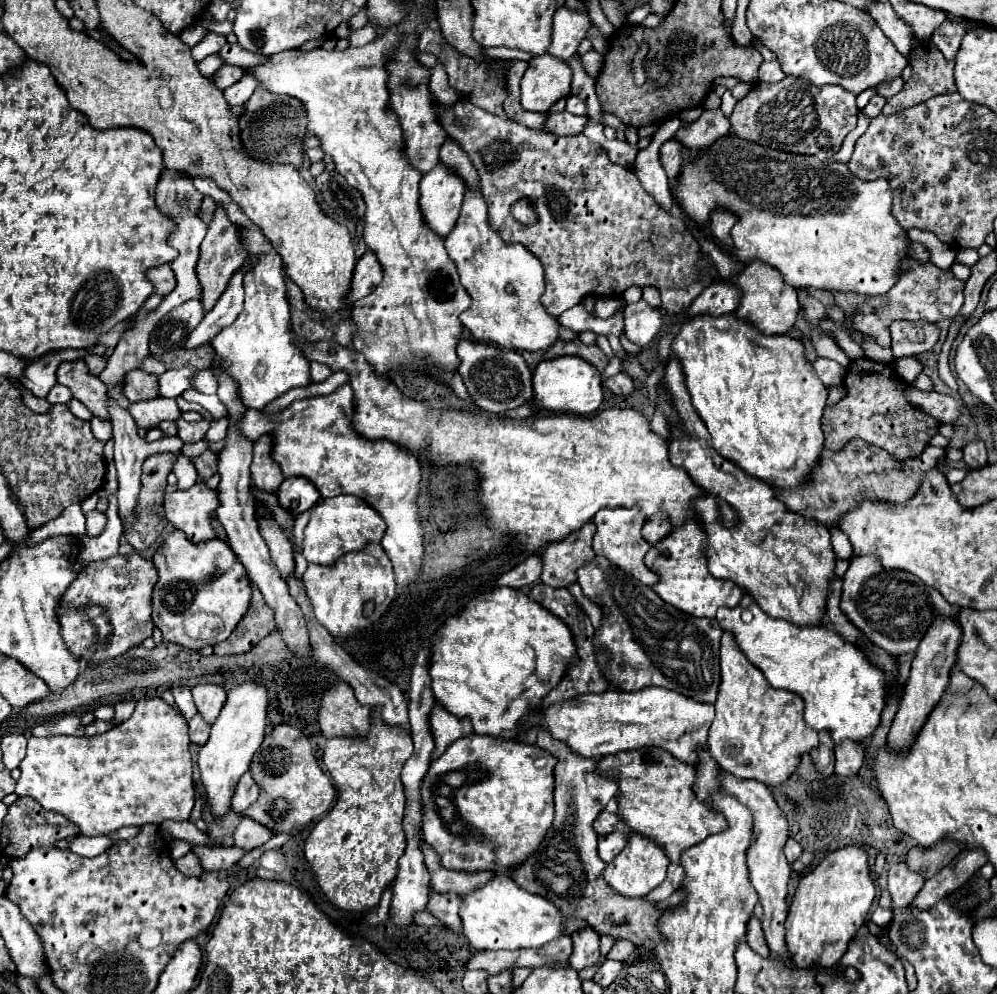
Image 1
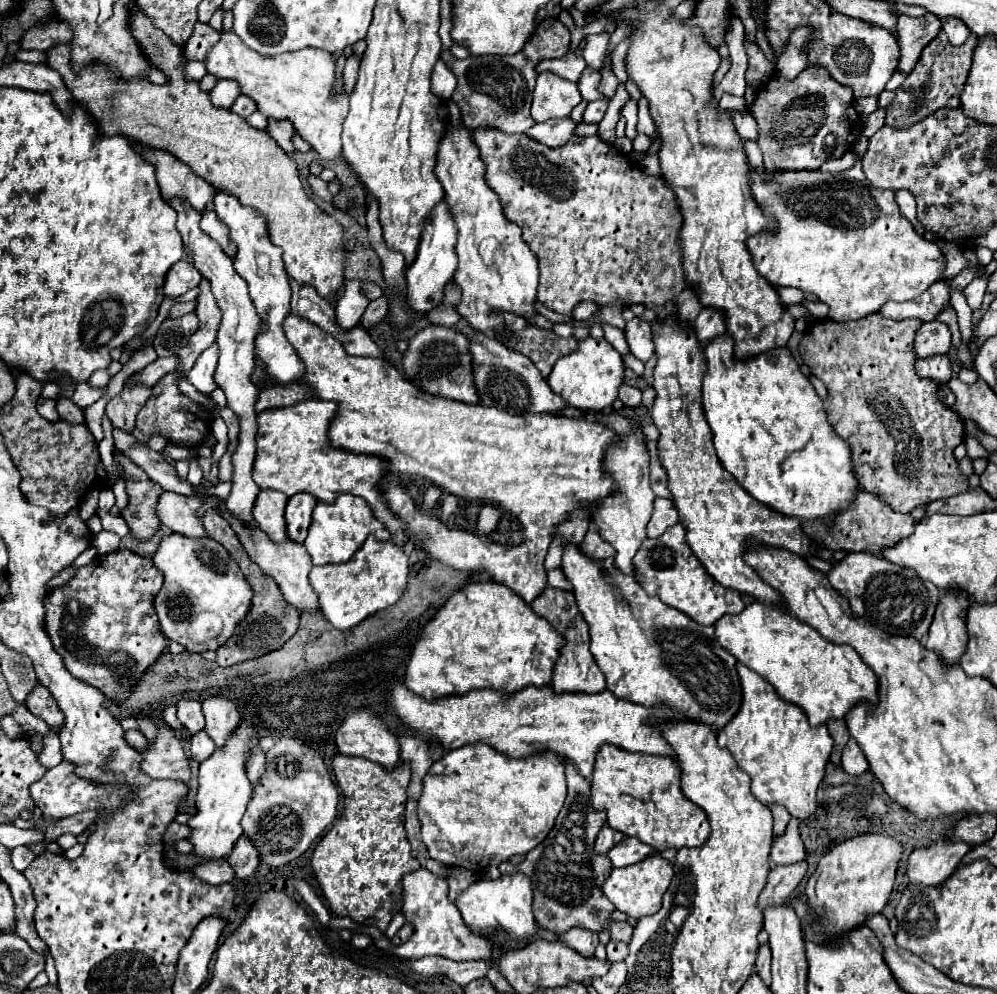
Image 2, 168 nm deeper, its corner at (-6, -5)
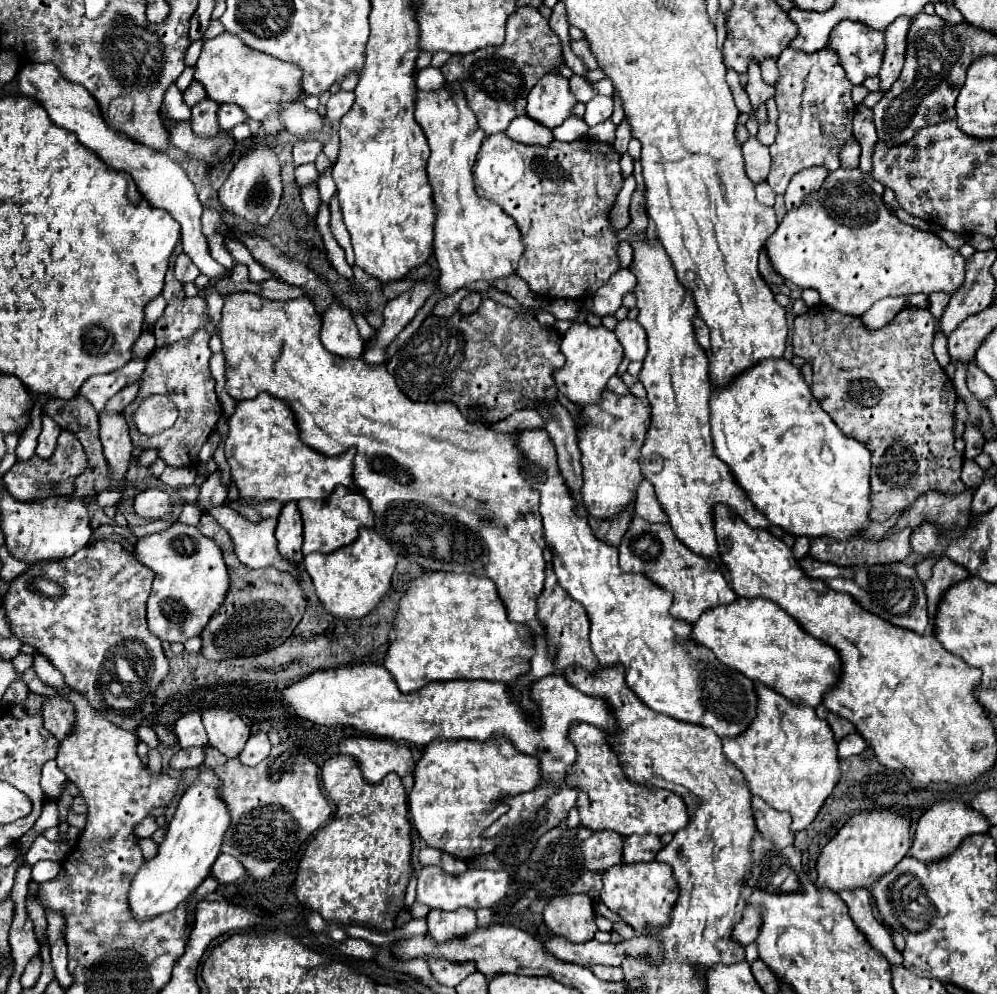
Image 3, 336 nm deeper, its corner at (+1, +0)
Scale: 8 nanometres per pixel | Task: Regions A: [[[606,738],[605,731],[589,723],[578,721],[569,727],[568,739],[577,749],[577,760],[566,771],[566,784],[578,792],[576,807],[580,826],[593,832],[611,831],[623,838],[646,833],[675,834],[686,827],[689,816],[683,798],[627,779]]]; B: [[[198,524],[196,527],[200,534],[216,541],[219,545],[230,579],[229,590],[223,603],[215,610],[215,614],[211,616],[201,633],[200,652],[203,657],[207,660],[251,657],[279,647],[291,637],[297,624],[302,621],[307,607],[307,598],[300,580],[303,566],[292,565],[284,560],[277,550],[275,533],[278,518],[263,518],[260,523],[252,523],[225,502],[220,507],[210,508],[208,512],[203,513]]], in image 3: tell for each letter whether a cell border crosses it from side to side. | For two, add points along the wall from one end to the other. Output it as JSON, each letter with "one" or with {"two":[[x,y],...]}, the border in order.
{"A":"one","B":{"two":[[208,511],[230,537],[235,555],[245,565],[274,566],[299,578]]}}

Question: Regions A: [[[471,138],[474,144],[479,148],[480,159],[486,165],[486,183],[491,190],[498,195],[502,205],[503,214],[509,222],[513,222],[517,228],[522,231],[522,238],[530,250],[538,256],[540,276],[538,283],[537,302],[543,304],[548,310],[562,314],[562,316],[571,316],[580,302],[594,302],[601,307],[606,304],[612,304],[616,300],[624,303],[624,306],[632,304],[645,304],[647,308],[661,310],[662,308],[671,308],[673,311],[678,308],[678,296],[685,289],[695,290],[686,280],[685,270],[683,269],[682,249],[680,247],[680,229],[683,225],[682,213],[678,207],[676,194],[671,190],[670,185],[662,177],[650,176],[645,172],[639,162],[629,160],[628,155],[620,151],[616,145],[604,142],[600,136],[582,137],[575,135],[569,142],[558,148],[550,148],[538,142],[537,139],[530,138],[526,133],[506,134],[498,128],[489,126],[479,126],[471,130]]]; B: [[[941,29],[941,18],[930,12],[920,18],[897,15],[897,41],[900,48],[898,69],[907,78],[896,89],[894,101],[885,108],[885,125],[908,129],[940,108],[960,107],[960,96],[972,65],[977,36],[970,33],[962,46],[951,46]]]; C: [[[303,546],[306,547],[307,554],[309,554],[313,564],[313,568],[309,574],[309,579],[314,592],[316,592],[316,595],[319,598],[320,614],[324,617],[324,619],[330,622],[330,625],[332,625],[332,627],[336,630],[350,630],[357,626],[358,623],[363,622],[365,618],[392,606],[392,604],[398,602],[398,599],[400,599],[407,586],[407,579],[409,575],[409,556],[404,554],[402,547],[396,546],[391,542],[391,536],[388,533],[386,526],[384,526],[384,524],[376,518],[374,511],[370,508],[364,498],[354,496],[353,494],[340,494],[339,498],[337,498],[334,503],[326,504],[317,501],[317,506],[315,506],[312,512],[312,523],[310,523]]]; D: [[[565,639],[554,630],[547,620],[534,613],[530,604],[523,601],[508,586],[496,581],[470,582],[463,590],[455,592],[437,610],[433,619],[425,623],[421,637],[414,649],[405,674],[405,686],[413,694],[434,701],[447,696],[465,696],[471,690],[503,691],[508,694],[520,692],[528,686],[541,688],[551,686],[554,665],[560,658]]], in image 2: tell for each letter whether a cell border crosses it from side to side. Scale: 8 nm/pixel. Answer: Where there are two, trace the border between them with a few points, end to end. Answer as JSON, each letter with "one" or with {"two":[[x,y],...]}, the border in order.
{"A":"one","B":{"two":[[940,30],[921,50],[917,62],[907,75]]},"C":{"two":[[390,541],[377,539],[371,534],[348,561],[313,565]]},"D":"one"}

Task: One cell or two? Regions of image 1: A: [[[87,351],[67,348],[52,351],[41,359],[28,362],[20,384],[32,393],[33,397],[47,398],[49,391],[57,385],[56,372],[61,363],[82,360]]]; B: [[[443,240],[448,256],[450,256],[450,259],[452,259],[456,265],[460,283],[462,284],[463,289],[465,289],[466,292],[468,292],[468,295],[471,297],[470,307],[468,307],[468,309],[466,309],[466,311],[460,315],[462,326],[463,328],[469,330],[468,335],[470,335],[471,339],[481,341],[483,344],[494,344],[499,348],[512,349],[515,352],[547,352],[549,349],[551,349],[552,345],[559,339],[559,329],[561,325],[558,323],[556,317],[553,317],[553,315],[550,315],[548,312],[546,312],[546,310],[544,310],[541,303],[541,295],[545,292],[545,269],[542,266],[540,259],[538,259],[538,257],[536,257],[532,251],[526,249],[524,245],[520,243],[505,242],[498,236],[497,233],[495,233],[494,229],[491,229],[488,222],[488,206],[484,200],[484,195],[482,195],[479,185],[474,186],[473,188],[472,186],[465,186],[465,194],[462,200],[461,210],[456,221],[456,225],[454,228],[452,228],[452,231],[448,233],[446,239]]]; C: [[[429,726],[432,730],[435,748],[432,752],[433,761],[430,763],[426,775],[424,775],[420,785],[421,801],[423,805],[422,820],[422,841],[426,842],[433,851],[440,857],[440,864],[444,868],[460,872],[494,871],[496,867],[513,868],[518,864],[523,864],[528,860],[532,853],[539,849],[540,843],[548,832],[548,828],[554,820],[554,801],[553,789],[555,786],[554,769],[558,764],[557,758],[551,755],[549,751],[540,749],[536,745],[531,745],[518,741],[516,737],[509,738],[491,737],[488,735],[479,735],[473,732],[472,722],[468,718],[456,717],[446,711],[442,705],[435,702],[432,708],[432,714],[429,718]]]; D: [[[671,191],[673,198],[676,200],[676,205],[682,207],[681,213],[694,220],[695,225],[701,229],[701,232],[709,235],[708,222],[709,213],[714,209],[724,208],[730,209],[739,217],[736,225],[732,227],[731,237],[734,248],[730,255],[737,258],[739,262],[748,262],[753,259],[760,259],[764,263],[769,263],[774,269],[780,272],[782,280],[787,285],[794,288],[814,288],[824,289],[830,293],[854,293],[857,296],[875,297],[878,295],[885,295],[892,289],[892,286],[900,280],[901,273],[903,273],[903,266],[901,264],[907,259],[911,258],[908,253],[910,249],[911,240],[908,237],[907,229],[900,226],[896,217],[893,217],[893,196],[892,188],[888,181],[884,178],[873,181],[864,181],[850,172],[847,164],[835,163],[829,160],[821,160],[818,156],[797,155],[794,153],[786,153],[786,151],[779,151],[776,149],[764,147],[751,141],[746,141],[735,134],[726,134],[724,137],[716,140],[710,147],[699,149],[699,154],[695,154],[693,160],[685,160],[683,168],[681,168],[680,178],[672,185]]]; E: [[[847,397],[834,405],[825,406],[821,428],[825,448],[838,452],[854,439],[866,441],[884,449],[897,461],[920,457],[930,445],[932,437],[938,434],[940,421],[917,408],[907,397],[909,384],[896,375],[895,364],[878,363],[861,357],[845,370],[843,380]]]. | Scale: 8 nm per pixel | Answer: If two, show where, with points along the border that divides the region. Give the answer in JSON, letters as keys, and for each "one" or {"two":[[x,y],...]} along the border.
{"A":"one","B":"one","C":{"two":[[472,733],[468,733],[453,741],[442,754],[433,760]]},"D":"one","E":"one"}

